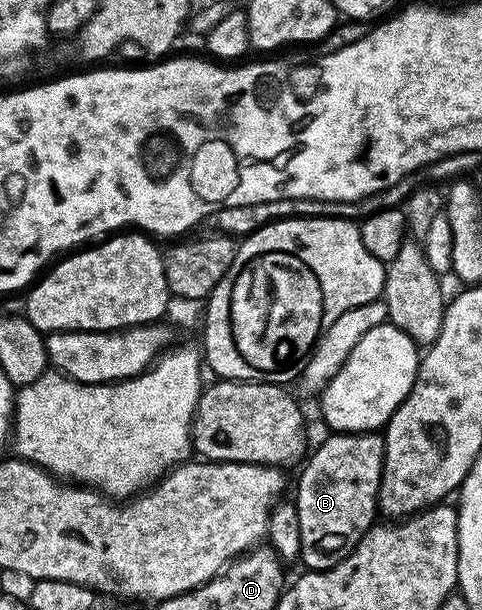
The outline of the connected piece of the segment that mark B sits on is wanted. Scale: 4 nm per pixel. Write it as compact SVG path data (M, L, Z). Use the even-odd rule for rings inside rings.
M340 431L334 432L333 437L329 437L317 450L308 454L307 460L304 462L305 470L301 473L301 478L297 481L297 501L295 500L295 508L298 515L299 525L299 543L301 544L300 564L305 564L306 570L314 569L330 569L340 563L341 560L361 542L362 535L371 528L375 518L378 516L379 510L377 504L377 482L379 480L379 470L381 467L381 454L383 452L383 437L380 432L370 431L368 433L343 433Z

